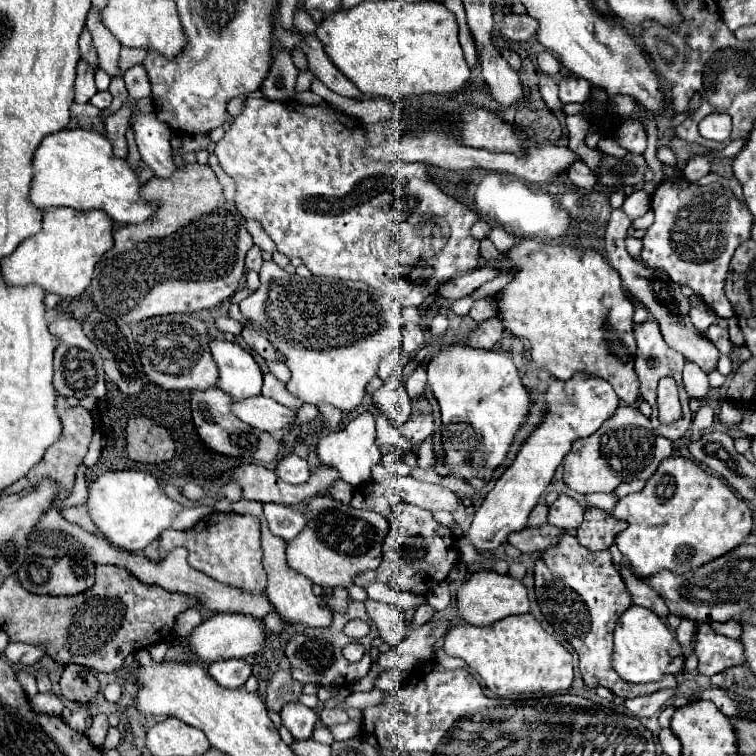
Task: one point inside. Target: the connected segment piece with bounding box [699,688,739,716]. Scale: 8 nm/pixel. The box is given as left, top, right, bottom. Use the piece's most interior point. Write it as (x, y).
(722, 700)

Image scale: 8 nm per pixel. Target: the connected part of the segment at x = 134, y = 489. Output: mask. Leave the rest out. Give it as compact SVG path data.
M113 470L101 474L89 486L87 510L97 526L97 530L117 548L137 552L143 550L149 542L157 540L157 536L167 530L189 530L199 520L209 516L213 508L209 506L195 506L187 508L179 502L167 498L157 482L155 476L141 472L141 470Z

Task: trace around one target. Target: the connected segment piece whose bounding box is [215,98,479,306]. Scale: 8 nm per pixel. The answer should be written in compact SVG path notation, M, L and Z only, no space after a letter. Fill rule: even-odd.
M247 98L243 112L233 120L231 128L225 132L223 140L217 142L215 146L215 156L219 160L219 166L227 176L233 178L237 186L235 202L237 210L245 218L255 218L261 222L263 230L269 234L269 238L275 242L277 250L283 252L285 256L293 258L299 256L303 264L311 270L313 276L325 276L325 278L341 278L341 280L355 280L363 282L367 286L377 288L379 292L387 294L389 298L401 302L403 306L421 306L431 294L437 292L437 288L447 282L453 276L459 276L471 268L477 266L477 256L479 256L479 240L471 238L469 228L479 220L479 216L469 210L465 204L457 202L455 198L449 198L443 194L427 176L427 166L425 164L407 164L407 162L375 162L363 156L365 148L365 126L337 110L333 110L329 104L319 104L319 106L305 106L299 102L293 104L277 104L265 98Z

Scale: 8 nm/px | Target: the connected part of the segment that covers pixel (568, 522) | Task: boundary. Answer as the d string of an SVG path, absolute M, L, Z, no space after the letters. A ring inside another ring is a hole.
M559 494L559 498L555 500L555 504L549 506L549 524L565 528L565 530L575 530L581 524L585 508L575 502L573 498L569 498L567 494Z

